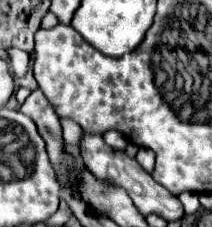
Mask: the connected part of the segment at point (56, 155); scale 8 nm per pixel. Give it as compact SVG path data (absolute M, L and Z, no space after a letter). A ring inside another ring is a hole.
M34 89L30 93L30 97L24 101L24 105L20 107L20 111L36 123L42 139L46 141L46 149L48 149L48 155L50 155L54 169L56 171L66 169L66 163L62 163L68 159L68 155L64 153L62 127L60 127L58 115L54 113L54 107L48 103L44 93L40 89Z

